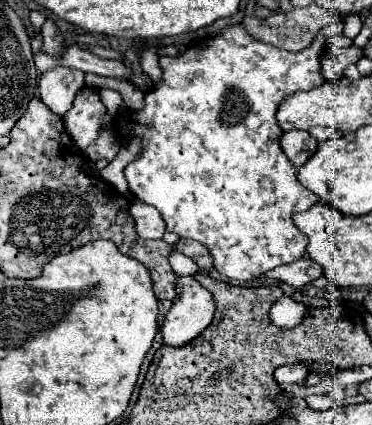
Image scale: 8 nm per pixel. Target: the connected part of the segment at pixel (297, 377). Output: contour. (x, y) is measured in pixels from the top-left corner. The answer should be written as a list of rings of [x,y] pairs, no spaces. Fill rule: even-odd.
[[[291,364],[291,366],[279,366],[275,370],[275,380],[279,384],[293,384],[293,382],[303,382],[307,378],[307,368],[303,364]]]

